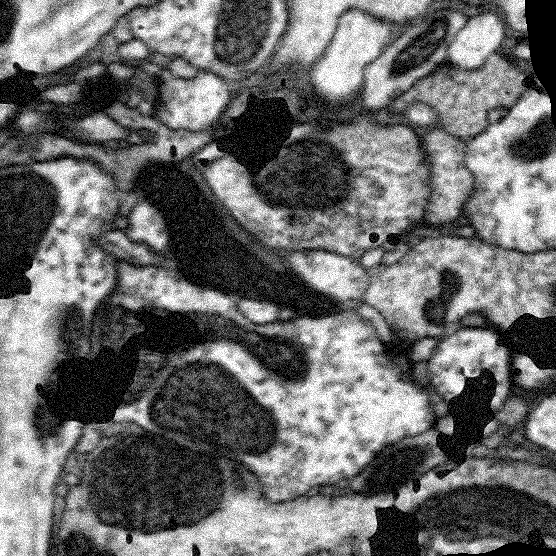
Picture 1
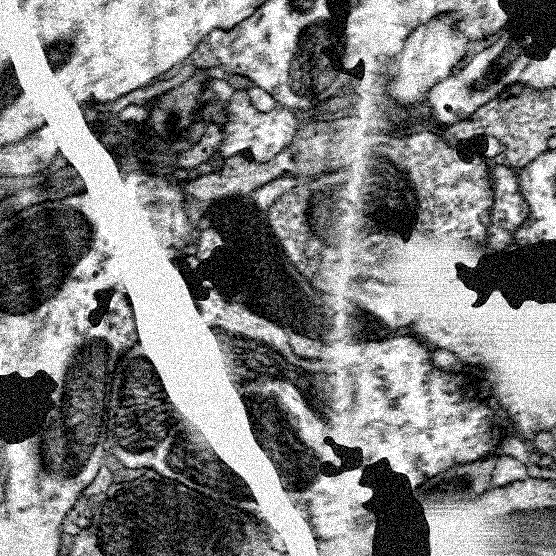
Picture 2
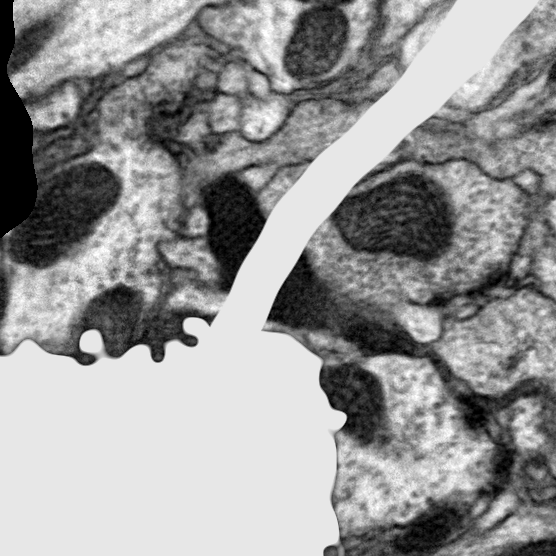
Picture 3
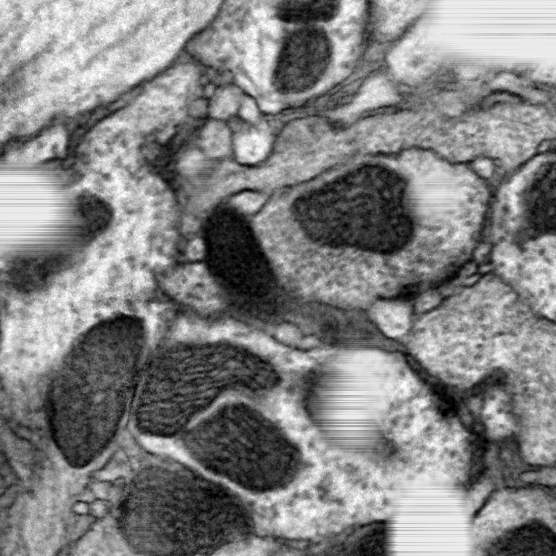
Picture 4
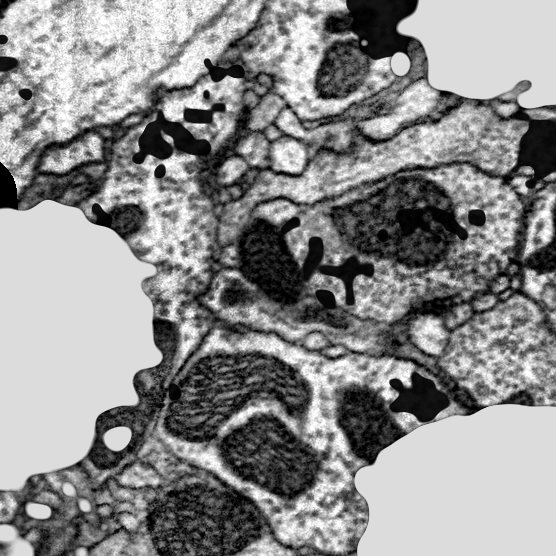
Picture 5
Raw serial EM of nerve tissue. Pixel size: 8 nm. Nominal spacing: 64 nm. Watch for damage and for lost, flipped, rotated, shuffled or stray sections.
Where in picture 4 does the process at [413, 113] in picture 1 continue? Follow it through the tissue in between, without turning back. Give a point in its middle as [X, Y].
[483, 167]

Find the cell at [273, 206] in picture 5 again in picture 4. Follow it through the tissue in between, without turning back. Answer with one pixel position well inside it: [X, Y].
[247, 203]

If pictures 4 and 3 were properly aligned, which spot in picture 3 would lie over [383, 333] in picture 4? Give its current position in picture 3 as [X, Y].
[412, 338]

